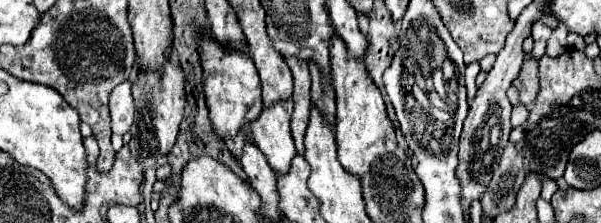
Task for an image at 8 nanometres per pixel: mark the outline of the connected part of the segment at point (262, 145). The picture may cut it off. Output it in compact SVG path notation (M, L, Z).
M285 99L283 103L273 103L271 107L263 107L259 119L249 123L255 145L263 151L269 165L281 173L291 167L291 159L297 153L289 129L291 111L293 111L293 101Z

